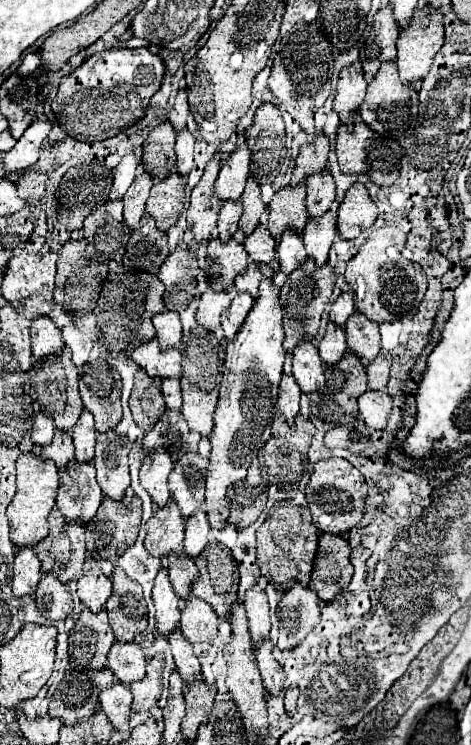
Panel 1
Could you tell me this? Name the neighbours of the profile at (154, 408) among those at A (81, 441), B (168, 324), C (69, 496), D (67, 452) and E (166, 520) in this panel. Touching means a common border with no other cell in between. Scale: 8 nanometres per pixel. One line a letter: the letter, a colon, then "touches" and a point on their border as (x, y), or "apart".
A: apart
B: apart
C: apart
D: apart
E: apart

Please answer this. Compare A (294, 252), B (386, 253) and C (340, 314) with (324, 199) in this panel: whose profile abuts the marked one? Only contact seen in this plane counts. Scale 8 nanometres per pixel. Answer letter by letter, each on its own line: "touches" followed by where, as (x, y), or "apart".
A: apart
B: apart
C: apart

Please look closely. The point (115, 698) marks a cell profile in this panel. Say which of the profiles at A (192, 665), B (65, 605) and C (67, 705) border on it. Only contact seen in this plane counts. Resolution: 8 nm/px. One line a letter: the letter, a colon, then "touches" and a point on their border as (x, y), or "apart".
A: apart
B: apart
C: touches (101, 691)

